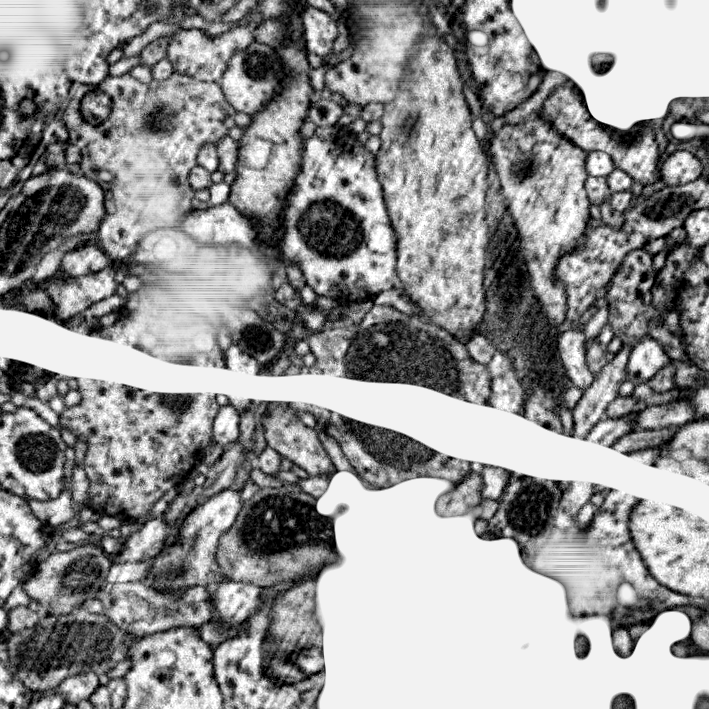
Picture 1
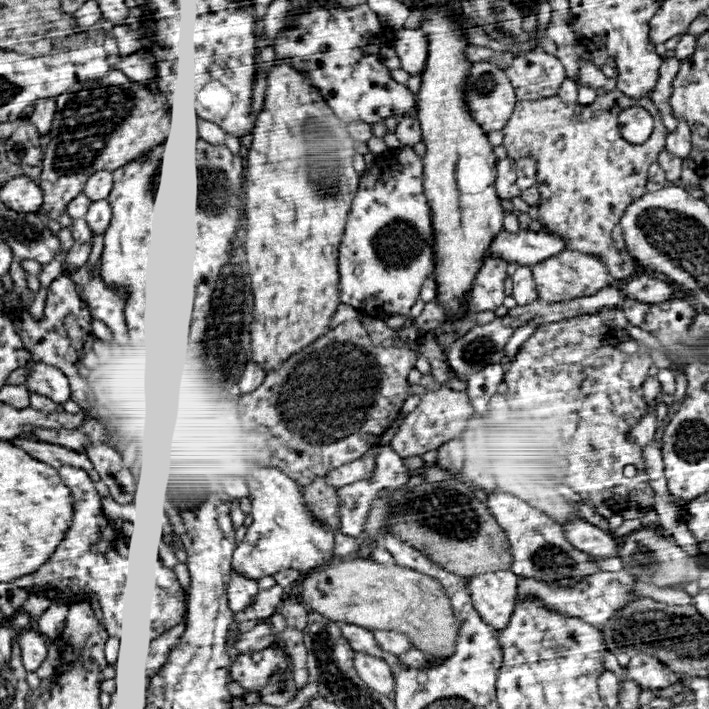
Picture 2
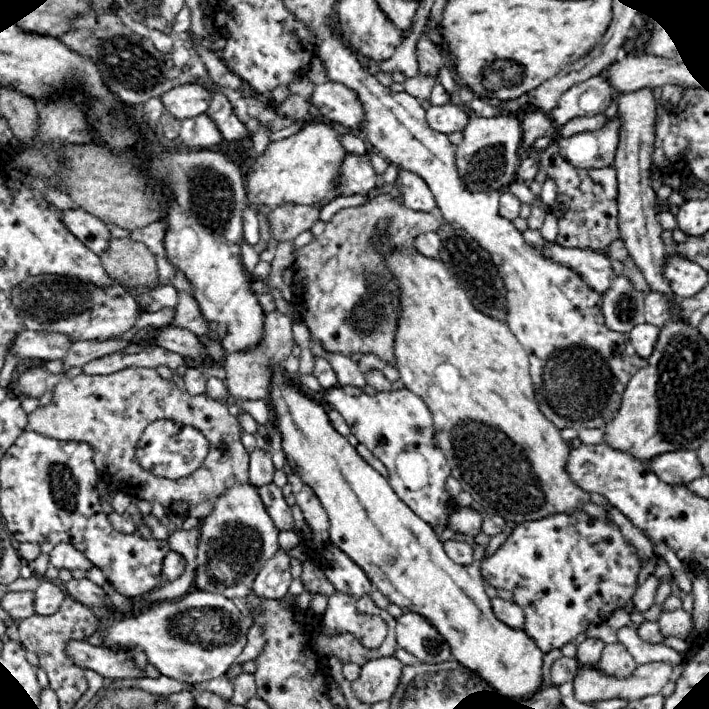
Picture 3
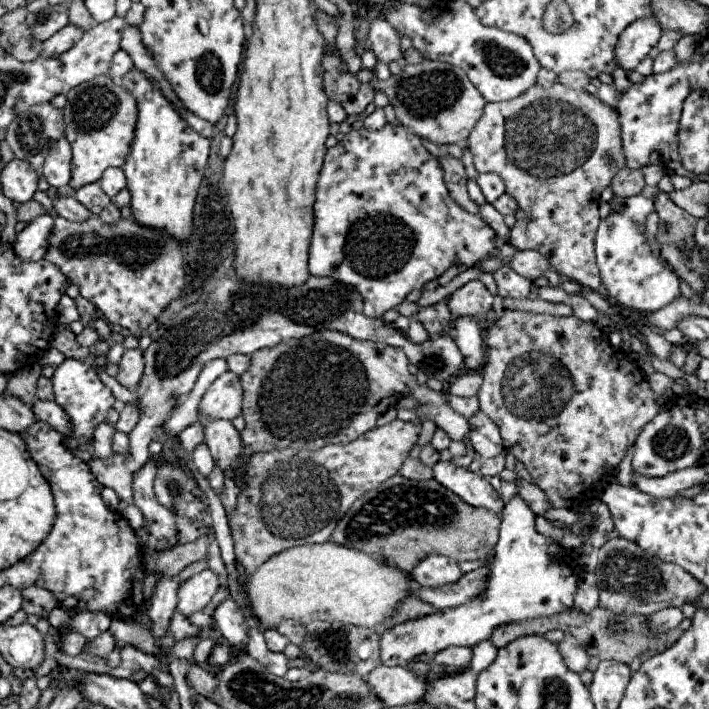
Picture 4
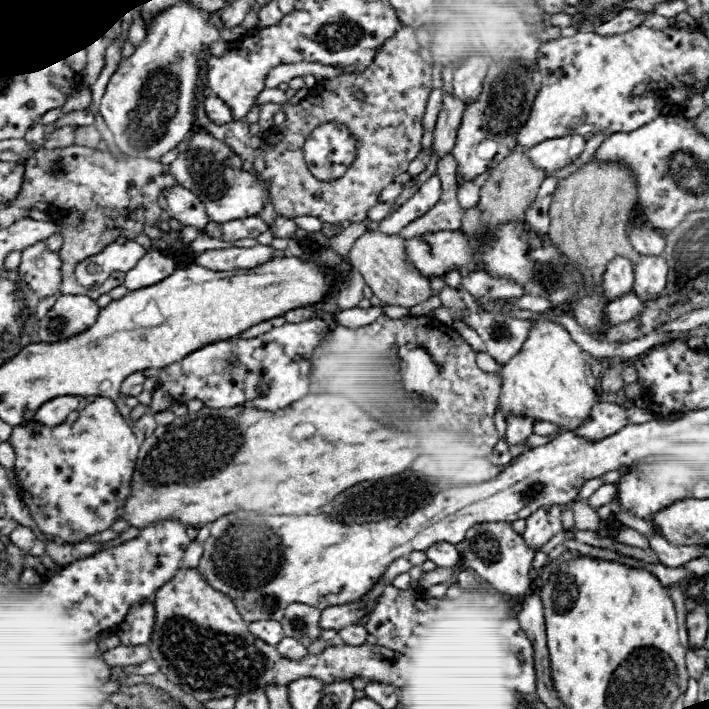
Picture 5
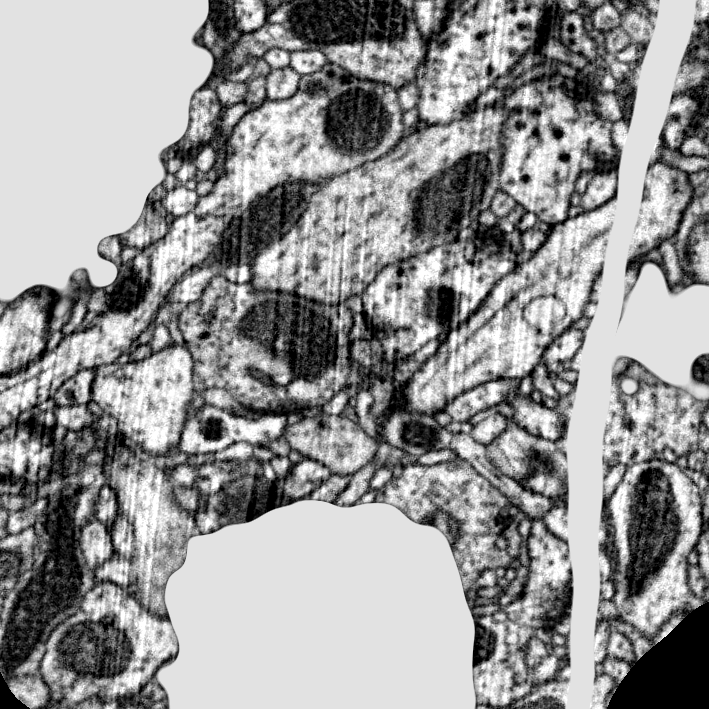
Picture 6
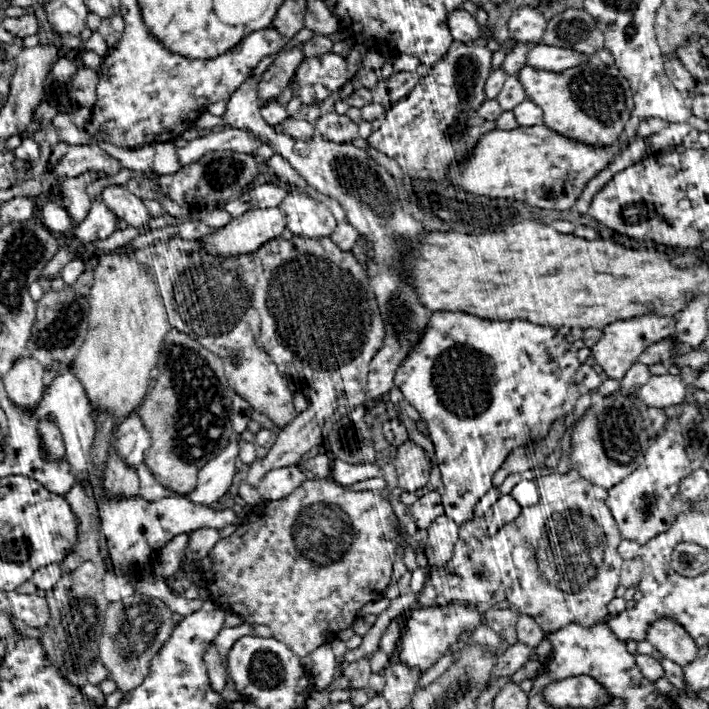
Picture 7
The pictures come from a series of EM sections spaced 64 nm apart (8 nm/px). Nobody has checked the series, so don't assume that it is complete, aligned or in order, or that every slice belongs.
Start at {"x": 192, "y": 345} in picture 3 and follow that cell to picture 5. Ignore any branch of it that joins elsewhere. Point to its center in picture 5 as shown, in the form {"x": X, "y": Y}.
{"x": 418, "y": 204}

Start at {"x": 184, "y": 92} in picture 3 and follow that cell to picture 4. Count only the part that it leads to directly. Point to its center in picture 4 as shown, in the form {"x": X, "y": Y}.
{"x": 395, "y": 686}

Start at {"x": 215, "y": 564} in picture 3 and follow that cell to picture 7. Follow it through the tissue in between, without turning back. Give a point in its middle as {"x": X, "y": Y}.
{"x": 440, "y": 535}

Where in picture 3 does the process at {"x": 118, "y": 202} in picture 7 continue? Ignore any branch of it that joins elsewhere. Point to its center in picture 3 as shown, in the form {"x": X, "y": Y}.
{"x": 303, "y": 168}

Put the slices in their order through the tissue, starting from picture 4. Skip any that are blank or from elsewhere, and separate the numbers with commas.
4, 7, 1, 2, 6, 5, 3

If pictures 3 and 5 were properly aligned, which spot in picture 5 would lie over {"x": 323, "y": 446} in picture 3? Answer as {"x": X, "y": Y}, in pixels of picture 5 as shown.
{"x": 280, "y": 293}

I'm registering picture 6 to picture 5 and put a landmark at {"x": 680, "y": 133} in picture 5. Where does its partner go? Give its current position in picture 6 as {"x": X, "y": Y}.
{"x": 121, "y": 680}

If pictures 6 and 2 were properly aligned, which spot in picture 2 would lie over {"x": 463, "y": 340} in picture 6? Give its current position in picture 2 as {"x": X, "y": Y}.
{"x": 440, "y": 249}

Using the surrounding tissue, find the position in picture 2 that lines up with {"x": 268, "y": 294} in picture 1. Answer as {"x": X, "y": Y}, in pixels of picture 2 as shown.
{"x": 457, "y": 311}

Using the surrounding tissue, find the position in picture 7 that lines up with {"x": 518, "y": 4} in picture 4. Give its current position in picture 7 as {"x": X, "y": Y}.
{"x": 704, "y": 519}

